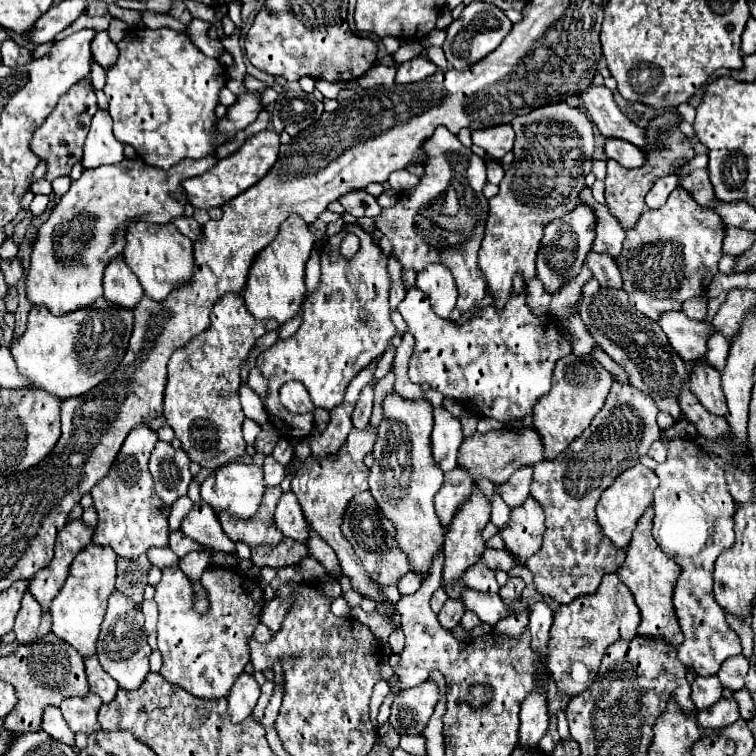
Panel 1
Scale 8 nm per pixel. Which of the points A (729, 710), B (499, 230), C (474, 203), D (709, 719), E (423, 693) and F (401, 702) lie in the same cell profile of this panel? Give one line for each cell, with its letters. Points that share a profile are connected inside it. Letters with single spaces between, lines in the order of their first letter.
A D
B
C
E F

